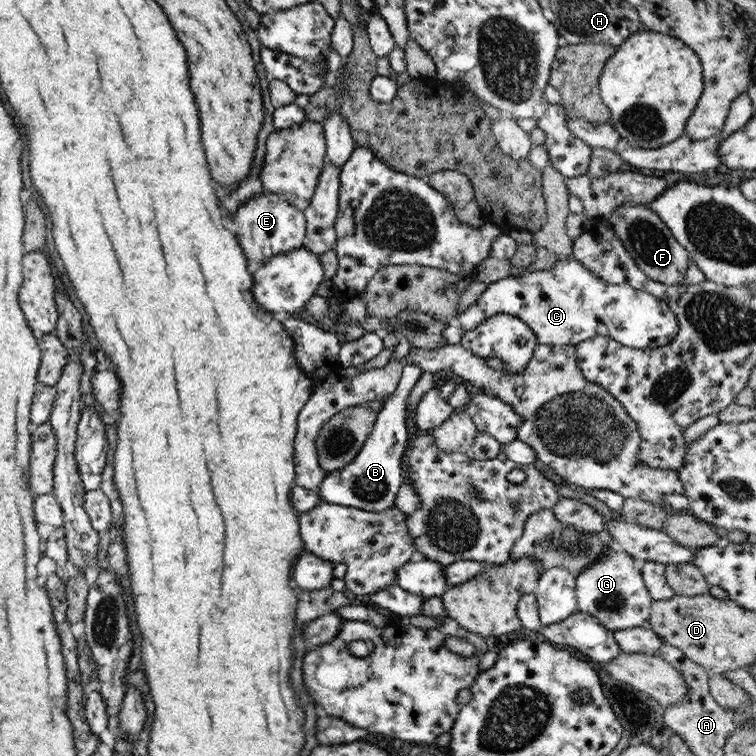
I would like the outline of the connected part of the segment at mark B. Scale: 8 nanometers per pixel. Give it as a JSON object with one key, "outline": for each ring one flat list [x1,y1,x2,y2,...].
{"outline":[[415,364,406,365,402,369,400,380,394,384,392,393,383,401,362,449,359,449,348,465,327,472,326,477,319,483,317,495,321,502,350,506,369,512,379,512,393,505,402,481,401,456,406,449,408,434,408,428,405,427,407,410,405,398,409,390,415,386,421,373,422,371]]}

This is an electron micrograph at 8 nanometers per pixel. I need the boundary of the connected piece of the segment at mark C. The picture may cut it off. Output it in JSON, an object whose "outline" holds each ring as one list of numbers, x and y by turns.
{"outline":[[575,257,555,261,545,270,529,271,515,277,489,283,476,302,456,317,456,324,465,331,481,325,493,314,509,314,520,318,536,337,537,345,568,346,590,340,595,336,608,337,622,346,635,349,657,348,669,343,677,335,678,323,669,306,661,299,629,287,627,283,611,284,585,269]]}

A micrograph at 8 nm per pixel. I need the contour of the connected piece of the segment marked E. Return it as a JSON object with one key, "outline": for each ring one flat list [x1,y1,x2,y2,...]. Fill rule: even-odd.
{"outline":[[264,191,243,202,230,217,238,226,235,235,245,260,265,262,277,254,300,247,305,238,305,219,301,210,285,202,278,194]]}

